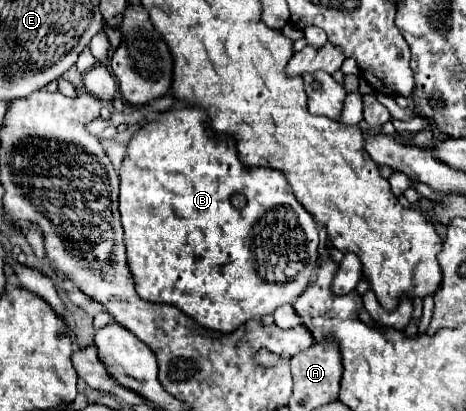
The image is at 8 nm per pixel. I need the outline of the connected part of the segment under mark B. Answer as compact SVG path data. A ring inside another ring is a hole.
M185 107L185 109L173 109L165 111L159 115L157 121L147 123L141 127L133 139L129 141L125 159L119 169L121 177L121 191L119 191L119 213L121 213L121 223L125 229L125 247L127 247L127 263L129 271L133 275L133 283L137 287L137 293L153 303L169 303L181 309L185 315L195 319L199 325L211 329L211 331L221 331L221 333L231 333L239 325L243 325L249 319L261 319L263 315L271 315L277 307L293 303L309 285L311 275L317 267L317 245L319 245L319 235L317 235L317 223L309 211L297 201L293 195L285 175L277 169L249 169L239 161L237 157L237 147L235 139L231 135L217 135L209 127L205 127L205 113L199 107ZM233 195L245 195L247 203L245 207L237 209L231 203Z

